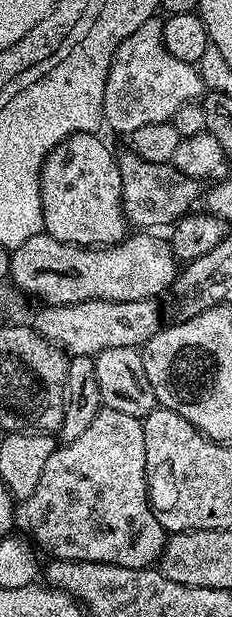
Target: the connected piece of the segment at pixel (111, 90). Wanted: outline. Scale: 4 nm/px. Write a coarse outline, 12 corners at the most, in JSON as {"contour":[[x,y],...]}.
{"contour":[[153,16],[118,45],[104,87],[107,130],[170,121],[202,74],[164,47]]}

